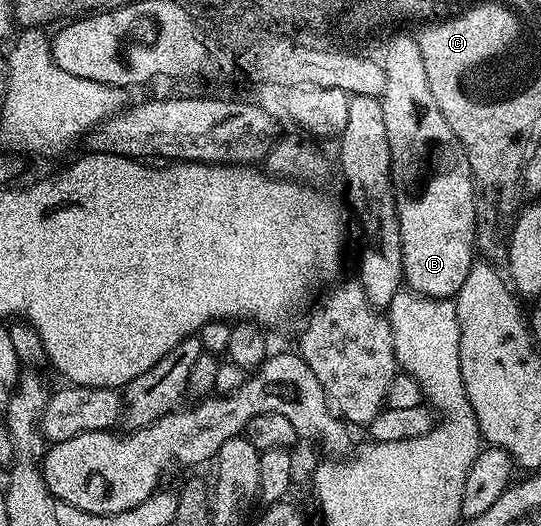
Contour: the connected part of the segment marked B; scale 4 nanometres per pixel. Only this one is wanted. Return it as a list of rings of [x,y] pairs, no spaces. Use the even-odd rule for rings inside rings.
[[[395,35],[387,43],[387,52],[381,55],[381,62],[385,69],[385,89],[381,96],[383,112],[385,113],[385,129],[389,133],[389,153],[391,154],[391,186],[395,193],[395,208],[399,219],[399,232],[401,233],[401,257],[403,258],[403,281],[410,290],[418,295],[424,295],[430,299],[451,299],[465,285],[465,277],[469,277],[471,264],[476,262],[477,250],[475,233],[477,224],[475,222],[475,191],[477,195],[477,184],[471,174],[471,161],[459,146],[459,139],[453,133],[449,121],[441,117],[441,109],[437,109],[437,100],[433,97],[433,89],[429,89],[429,80],[425,73],[425,64],[421,57],[418,38],[411,35]]]

